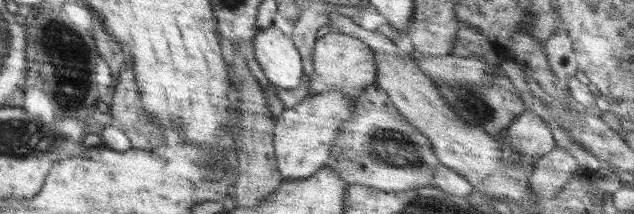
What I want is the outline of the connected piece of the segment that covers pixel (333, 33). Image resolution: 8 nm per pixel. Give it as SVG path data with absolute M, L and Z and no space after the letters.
M336 28L316 38L313 49L313 66L314 69L308 77L310 95L321 94L328 90L340 90L356 99L366 87L375 83L376 80L374 54L368 44L354 36L338 32Z

